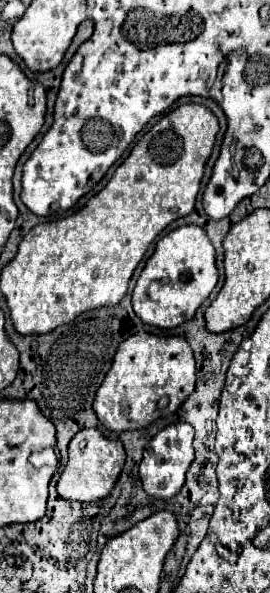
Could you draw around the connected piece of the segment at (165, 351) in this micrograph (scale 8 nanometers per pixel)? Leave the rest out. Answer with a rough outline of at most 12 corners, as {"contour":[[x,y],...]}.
{"contour":[[185,338],[119,344],[93,410],[113,432],[177,412],[195,390]]}

